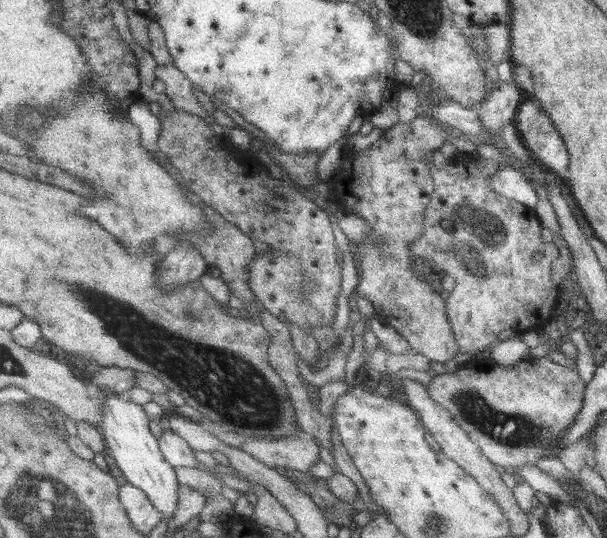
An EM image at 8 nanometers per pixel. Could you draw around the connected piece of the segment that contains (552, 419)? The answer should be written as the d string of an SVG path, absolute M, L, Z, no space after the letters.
M544 354L537 360L526 360L511 366L474 357L455 372L435 376L428 385L431 396L451 412L454 420L462 425L471 440L475 440L486 457L502 470L510 471L527 463L535 465L539 458L557 456L558 451L553 445L583 407L586 387L576 369L555 364Z

